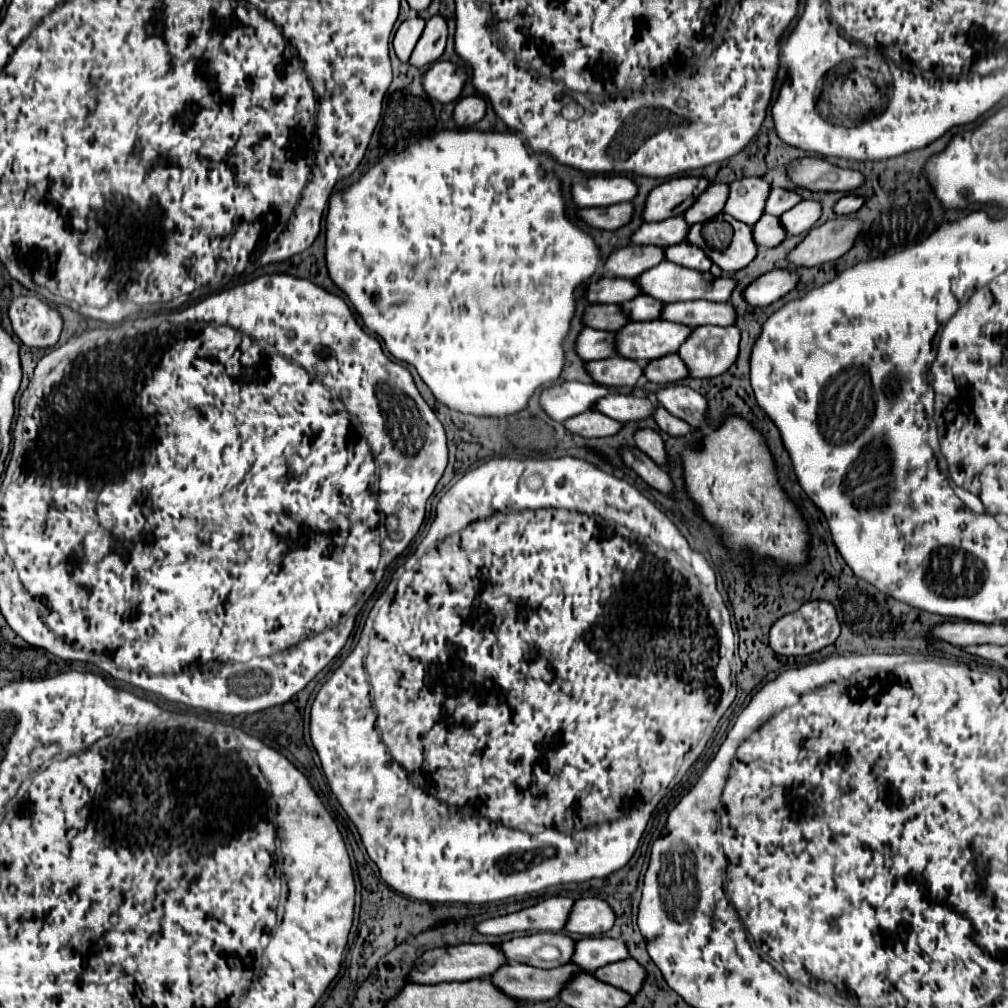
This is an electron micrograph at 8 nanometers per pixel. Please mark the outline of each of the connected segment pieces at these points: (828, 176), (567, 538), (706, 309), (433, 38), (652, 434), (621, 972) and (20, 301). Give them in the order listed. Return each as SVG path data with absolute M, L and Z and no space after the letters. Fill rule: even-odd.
M803 158L789 168L789 176L797 188L807 188L811 192L853 192L865 178L859 170L845 170L829 164L821 158Z
M503 456L467 472L445 492L437 504L437 516L431 530L404 564L412 563L415 568L399 578L391 604L383 606L373 620L373 630L377 634L369 640L369 656L365 634L345 662L321 686L311 706L311 740L321 758L323 772L343 810L357 826L369 858L379 866L381 878L397 892L415 900L485 904L509 896L539 892L555 884L605 878L623 868L635 854L657 802L681 782L703 753L717 722L737 692L733 690L731 678L731 662L735 654L731 616L717 590L715 572L705 556L695 552L663 510L659 510L635 486L595 468L587 460L573 456L519 459ZM715 658L723 658L723 678L717 674L717 688L715 682L707 678L707 670L715 670Z
M693 300L693 302L675 302L667 304L663 310L665 320L679 322L691 328L713 324L713 326L733 326L737 322L737 310L725 302Z
M437 14L431 20L427 20L427 26L411 54L409 64L421 68L437 62L445 50L445 42L447 42L447 22Z
M639 430L635 434L635 444L639 450L643 450L655 464L659 466L665 466L667 464L667 450L665 450L665 444L661 440L661 436L655 432L655 430Z
M625 958L621 962L613 962L609 966L603 966L595 972L595 976L601 980L601 982L607 982L607 984L613 984L625 992L629 992L631 996L635 996L645 978L647 978L647 970L643 966L637 964L637 960L633 958ZM637 970L639 970L639 984L637 984Z
M19 296L11 302L9 318L13 332L25 346L51 348L63 330L63 318L57 308L45 304L37 296Z

